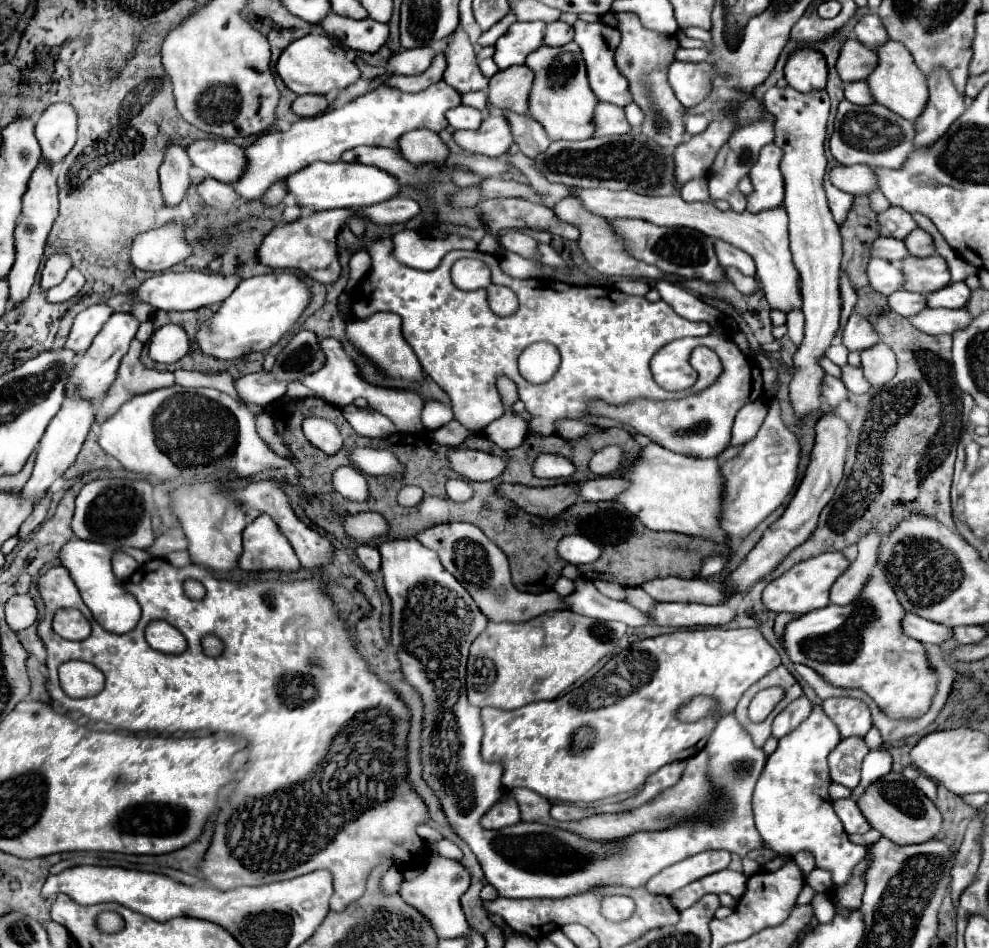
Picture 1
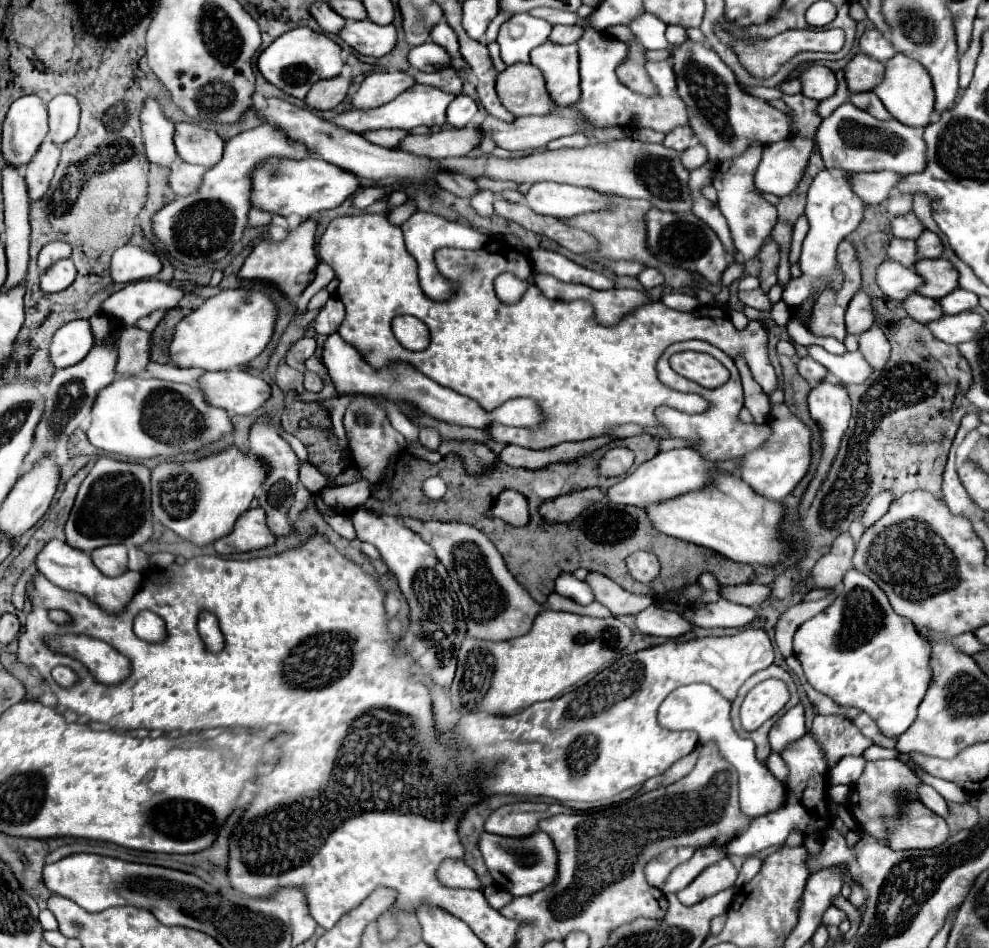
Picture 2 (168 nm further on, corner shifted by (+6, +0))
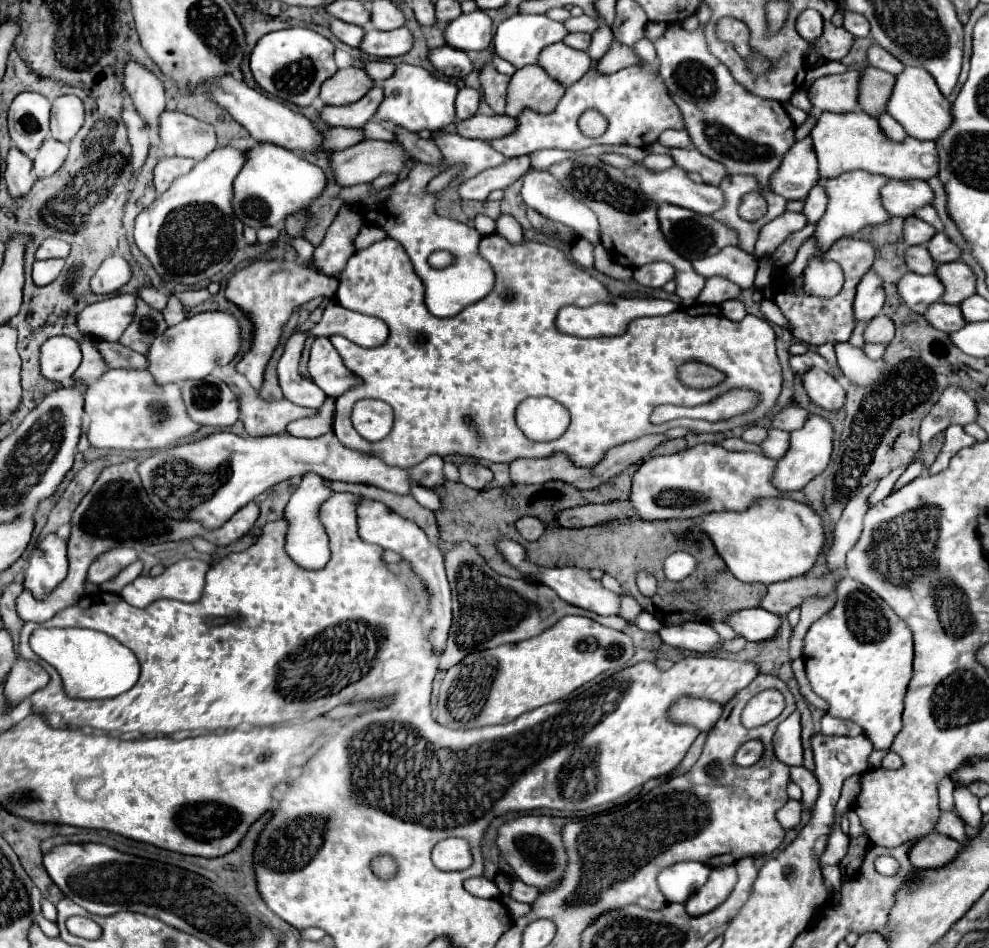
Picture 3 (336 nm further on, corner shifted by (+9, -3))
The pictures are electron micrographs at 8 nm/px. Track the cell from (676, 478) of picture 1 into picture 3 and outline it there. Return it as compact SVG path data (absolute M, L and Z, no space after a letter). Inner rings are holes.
M788 497L764 499L744 513L708 513L696 519L726 561L732 575L744 583L778 583L806 575L826 545L822 517L808 505Z

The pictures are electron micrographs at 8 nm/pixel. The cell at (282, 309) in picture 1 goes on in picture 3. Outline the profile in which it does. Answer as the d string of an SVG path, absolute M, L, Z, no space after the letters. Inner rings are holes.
M204 311L186 317L182 323L168 327L156 337L146 353L148 371L158 385L202 379L214 371L214 365L228 365L240 349L238 321L224 311Z

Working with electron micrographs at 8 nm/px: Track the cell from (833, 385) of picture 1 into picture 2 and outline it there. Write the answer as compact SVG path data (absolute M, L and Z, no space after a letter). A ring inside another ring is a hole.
M809 356L797 360L797 368L799 368L799 374L801 374L811 386L815 386L815 384L819 384L819 382L823 382L823 380L827 378L827 368L821 366L819 362L815 362L815 360L809 358Z

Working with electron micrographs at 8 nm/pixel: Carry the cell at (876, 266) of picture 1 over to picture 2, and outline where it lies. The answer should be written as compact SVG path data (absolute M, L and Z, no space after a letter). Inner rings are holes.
M885 260L877 268L877 284L885 296L903 300L907 294L913 294L915 288L923 284L923 280L919 280L919 274L915 274L913 268L905 268L893 260Z

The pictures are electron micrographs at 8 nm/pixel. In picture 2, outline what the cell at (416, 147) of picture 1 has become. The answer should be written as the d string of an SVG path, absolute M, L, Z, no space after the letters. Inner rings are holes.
M373 130L371 134L363 134L369 142L375 142L379 146L387 146L387 148L395 148L403 142L405 136L409 136L407 130Z

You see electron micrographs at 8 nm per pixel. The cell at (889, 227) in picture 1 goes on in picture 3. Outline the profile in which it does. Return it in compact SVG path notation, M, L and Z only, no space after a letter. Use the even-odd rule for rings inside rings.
M908 217L904 223L904 241L908 245L926 245L936 235L936 229L918 217Z

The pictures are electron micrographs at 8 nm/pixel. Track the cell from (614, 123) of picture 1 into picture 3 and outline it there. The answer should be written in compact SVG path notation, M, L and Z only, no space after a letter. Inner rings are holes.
M472 115L468 119L456 121L456 133L468 139L480 139L480 141L492 141L500 137L502 133L508 133L516 127L516 121L508 115Z

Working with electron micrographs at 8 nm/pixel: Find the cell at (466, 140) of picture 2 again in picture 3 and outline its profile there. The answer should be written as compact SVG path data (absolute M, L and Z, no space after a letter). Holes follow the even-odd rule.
M360 141L348 149L334 151L328 161L334 183L342 187L370 183L384 171L400 173L402 165L412 167L412 157L388 141Z

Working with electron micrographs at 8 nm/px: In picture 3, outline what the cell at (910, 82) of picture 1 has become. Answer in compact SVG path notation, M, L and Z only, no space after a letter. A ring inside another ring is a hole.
M906 67L896 77L896 87L888 101L888 113L906 129L906 133L920 141L936 141L952 125L952 103L940 93L936 81L922 67Z

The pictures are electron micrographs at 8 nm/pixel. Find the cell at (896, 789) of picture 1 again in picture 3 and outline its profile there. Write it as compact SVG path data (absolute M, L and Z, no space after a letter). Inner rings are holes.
M936 831L928 833L910 849L910 861L916 869L938 869L952 863L960 853L960 843Z

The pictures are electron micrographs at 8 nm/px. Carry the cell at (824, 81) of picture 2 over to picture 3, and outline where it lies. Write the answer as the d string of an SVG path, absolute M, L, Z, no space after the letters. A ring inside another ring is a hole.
M844 71L840 75L826 75L812 83L808 97L814 107L832 113L850 113L858 109L858 87L862 71Z

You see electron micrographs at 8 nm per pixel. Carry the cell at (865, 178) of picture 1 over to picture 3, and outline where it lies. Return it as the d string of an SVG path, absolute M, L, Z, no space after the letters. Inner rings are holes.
M892 179L884 187L882 197L884 197L884 207L888 207L888 213L906 219L906 217L912 217L914 211L918 211L920 207L932 205L934 191L930 189L930 185L926 181Z

